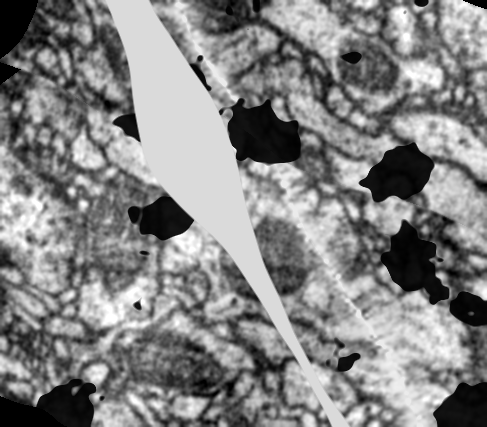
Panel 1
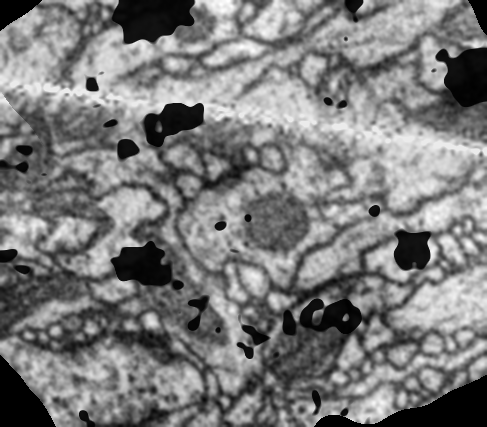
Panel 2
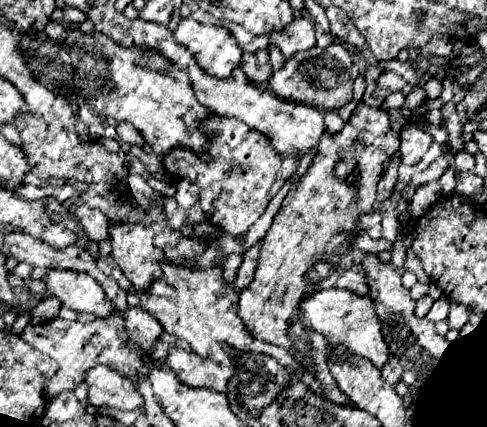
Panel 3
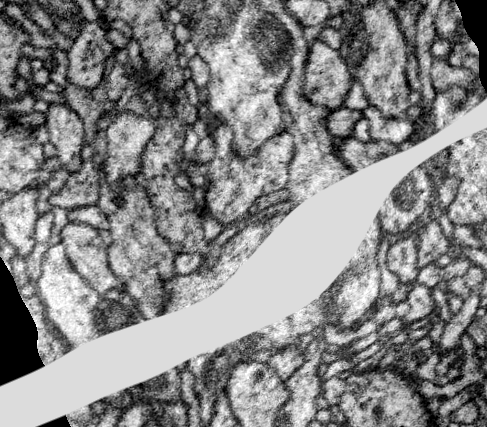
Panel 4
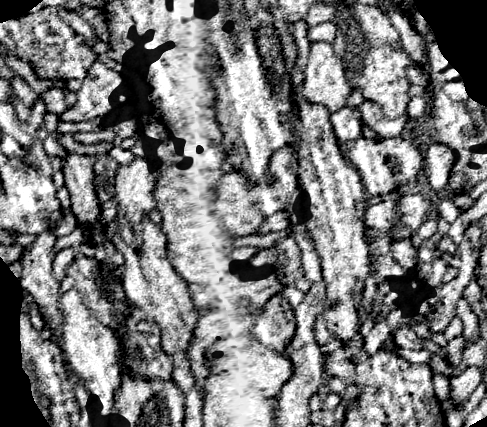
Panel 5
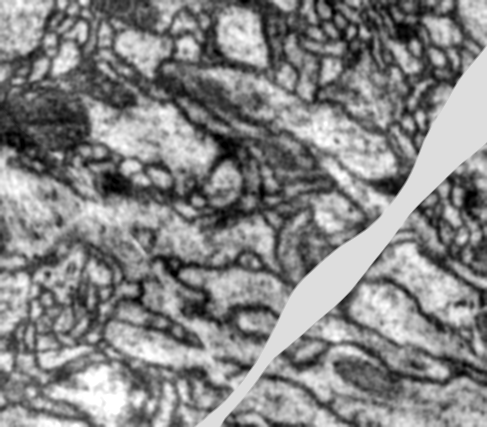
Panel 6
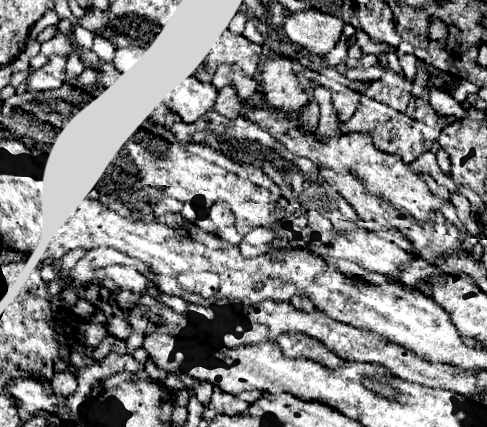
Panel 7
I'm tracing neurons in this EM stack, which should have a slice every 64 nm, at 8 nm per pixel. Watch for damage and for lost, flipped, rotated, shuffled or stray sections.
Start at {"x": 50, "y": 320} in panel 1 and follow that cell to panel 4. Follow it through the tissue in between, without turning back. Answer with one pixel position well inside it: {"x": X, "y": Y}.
{"x": 403, "y": 257}

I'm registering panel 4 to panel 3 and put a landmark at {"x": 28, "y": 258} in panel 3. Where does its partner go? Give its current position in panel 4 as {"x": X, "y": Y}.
{"x": 49, "y": 68}

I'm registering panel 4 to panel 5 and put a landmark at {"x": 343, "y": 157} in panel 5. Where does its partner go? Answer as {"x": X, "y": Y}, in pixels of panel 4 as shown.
{"x": 337, "y": 156}

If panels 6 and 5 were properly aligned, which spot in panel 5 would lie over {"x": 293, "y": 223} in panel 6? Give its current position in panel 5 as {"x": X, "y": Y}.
{"x": 242, "y": 294}

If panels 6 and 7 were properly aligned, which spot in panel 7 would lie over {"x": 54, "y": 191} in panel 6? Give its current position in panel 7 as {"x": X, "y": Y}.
{"x": 98, "y": 214}

